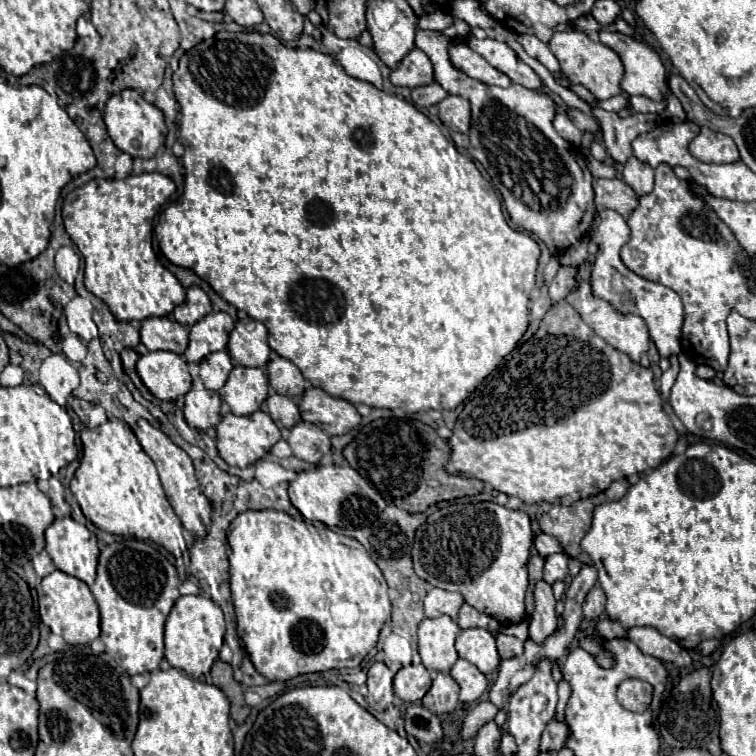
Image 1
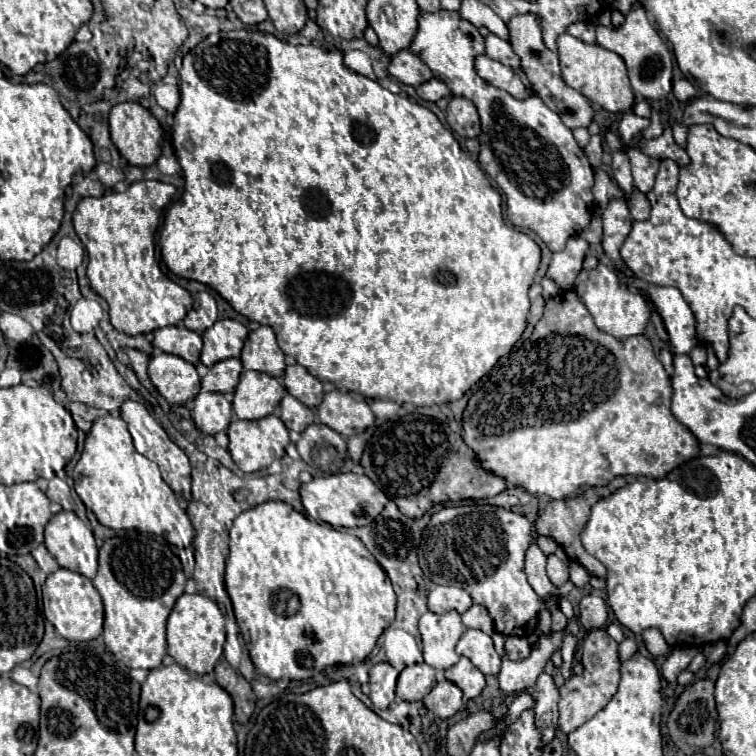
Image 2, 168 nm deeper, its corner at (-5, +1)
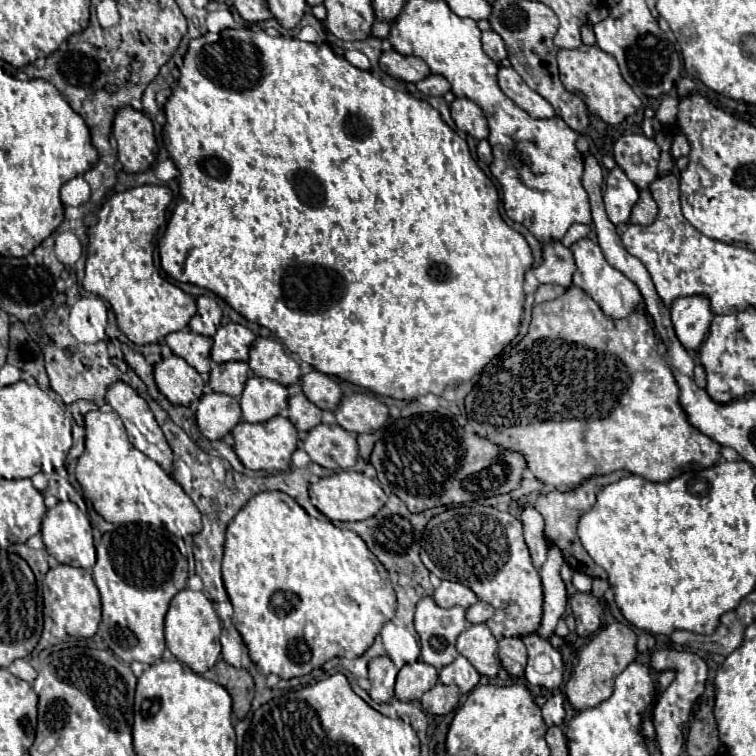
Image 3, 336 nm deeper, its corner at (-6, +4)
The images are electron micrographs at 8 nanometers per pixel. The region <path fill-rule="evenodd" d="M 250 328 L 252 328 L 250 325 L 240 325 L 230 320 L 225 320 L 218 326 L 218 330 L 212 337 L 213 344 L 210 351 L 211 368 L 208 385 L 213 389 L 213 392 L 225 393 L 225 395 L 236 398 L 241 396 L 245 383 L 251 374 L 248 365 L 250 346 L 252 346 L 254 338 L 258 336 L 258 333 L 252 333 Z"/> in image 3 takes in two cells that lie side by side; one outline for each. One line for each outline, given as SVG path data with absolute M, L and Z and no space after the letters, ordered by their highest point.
M225 320L212 337L211 362L248 362L250 346L258 333L250 331L250 325L240 325Z
M245 361L211 362L209 373L208 385L213 389L213 392L225 393L225 395L236 398L241 396L251 374L248 362Z

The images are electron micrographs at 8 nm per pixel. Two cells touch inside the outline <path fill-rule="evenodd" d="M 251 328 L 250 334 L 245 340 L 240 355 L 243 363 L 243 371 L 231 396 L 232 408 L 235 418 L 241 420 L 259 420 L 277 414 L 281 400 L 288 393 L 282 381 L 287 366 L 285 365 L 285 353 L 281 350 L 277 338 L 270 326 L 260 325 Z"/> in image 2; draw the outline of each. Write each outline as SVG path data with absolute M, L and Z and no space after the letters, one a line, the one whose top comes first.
M260 325L251 328L240 355L245 370L263 372L280 378L285 374L285 353L270 326Z
M243 369L231 396L235 418L259 420L277 414L278 406L287 393L282 379Z

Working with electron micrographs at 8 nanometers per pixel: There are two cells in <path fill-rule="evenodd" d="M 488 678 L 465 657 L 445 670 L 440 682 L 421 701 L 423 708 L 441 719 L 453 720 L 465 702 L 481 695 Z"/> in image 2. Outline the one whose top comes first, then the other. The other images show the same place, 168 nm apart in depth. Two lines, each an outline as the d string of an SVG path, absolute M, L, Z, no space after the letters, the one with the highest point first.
M460 657L459 662L445 670L444 679L453 682L462 691L463 703L481 695L488 678L473 666L473 663L465 657Z
M442 678L440 682L421 701L423 708L441 719L453 720L462 709L462 691L456 684Z

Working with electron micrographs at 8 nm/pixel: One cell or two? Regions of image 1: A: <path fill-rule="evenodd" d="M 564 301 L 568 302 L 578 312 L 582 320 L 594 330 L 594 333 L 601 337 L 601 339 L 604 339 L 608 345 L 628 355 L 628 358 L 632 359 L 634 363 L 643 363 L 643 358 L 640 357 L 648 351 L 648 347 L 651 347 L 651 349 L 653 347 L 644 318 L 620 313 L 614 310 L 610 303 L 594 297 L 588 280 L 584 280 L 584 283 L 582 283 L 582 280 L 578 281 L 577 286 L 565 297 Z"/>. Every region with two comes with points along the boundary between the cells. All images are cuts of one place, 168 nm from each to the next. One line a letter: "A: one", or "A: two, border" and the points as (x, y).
A: one

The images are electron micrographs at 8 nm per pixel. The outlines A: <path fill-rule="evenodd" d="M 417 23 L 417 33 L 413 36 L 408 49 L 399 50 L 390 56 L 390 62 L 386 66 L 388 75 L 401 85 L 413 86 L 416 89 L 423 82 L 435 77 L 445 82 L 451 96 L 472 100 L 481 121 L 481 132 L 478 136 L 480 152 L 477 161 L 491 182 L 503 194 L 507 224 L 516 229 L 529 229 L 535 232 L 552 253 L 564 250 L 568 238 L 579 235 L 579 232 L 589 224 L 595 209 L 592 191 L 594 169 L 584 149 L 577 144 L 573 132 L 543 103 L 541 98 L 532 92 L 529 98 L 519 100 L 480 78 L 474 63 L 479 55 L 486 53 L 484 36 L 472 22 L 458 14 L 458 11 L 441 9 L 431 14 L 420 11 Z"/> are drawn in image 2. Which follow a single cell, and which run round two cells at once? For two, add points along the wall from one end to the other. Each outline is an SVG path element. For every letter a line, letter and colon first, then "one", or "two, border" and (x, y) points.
A: two, border (408, 50), (414, 53), (434, 76)

